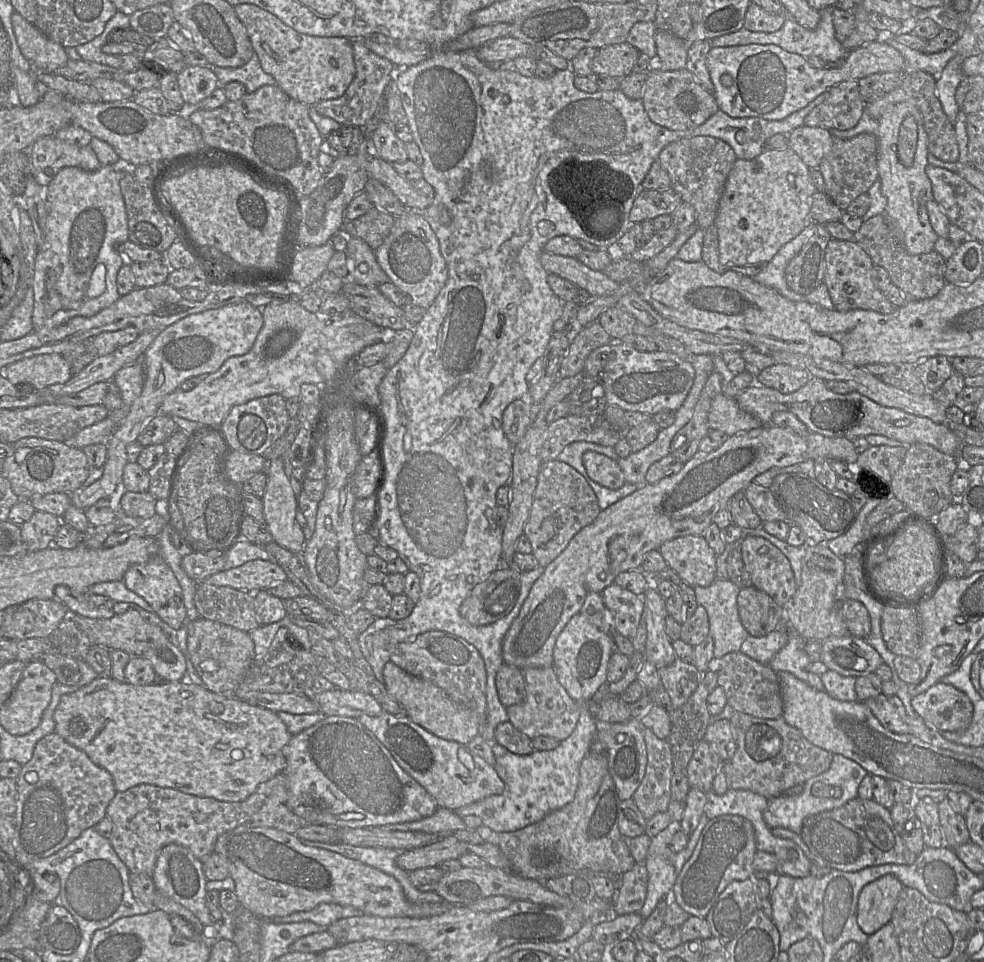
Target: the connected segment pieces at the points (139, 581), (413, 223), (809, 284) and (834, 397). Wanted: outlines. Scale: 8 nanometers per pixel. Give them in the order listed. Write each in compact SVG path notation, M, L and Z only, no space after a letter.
M160 555L152 557L145 563L132 565L126 571L123 577L123 582L129 590L142 597L153 608L153 612L161 618L163 622L162 626L167 630L168 637L169 630L178 630L186 624L187 612L182 597L181 586L170 567L165 563Z
M407 210L396 217L390 233L374 253L380 267L387 274L389 281L405 294L405 304L413 304L428 309L448 280L448 267L440 252L439 240L421 213Z
M816 225L814 234L786 267L786 282L791 290L809 294L824 282L825 252L831 238L825 225Z
M811 377L805 386L790 394L754 384L741 392L735 400L743 411L757 418L763 426L772 425L775 412L787 411L795 414L810 432L828 437L842 437L853 441L868 435L882 435L901 441L905 444L903 446L929 444L950 456L957 455L962 448L962 441L943 424L901 409L882 406L857 391L850 394L834 393L828 389L824 380L817 377Z

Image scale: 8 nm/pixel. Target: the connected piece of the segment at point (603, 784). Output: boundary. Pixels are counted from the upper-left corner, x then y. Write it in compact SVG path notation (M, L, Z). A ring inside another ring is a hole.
M595 740L580 765L579 784L574 799L542 820L512 832L496 832L487 826L474 829L484 840L498 846L507 857L511 871L544 882L576 872L621 876L635 861L619 831L621 799L608 769L605 745Z

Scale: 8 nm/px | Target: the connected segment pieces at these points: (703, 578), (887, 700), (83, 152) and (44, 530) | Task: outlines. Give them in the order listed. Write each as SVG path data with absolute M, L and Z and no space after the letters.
M702 535L666 541L658 551L668 568L674 570L691 587L707 587L717 579L717 555Z
M880 694L864 701L880 724L892 733L908 734L907 714L897 695Z
M54 135L37 139L28 153L31 175L43 188L47 188L62 168L77 167L92 172L102 166L90 145L80 146Z
M35 511L32 517L20 526L25 551L51 547L60 526L61 518L47 512Z

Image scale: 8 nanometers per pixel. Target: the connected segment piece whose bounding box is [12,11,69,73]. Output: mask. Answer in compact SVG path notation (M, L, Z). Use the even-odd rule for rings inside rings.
M15 11L12 26L21 53L36 72L52 73L68 62L69 57L63 46L47 38Z

